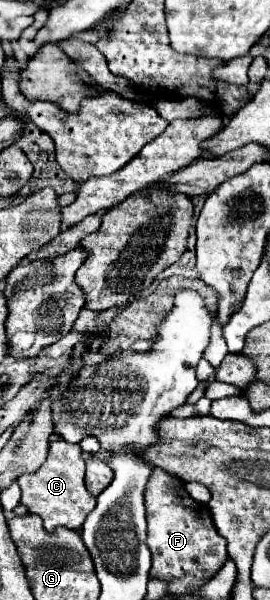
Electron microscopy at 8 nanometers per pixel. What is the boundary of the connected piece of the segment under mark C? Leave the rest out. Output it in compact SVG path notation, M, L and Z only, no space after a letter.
M55 441L49 447L45 465L35 473L25 473L17 479L23 491L21 503L29 509L29 513L35 513L43 519L43 525L49 533L53 533L57 527L79 529L85 517L97 505L97 499L87 491L83 479L85 479L85 459L81 447L69 445L65 441Z

